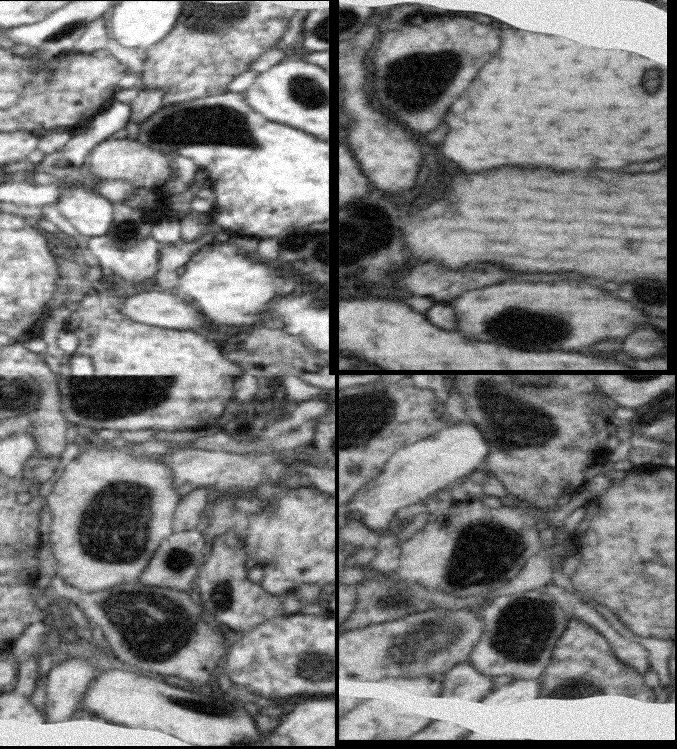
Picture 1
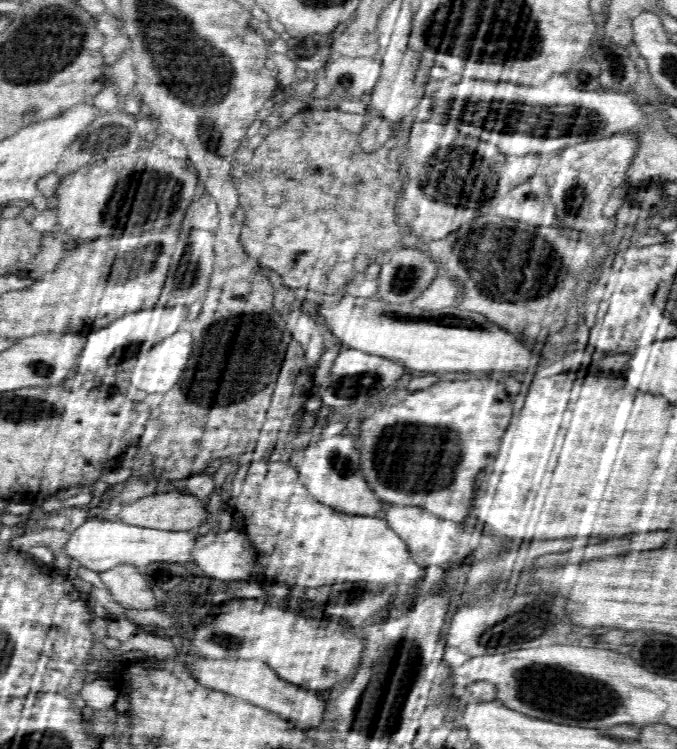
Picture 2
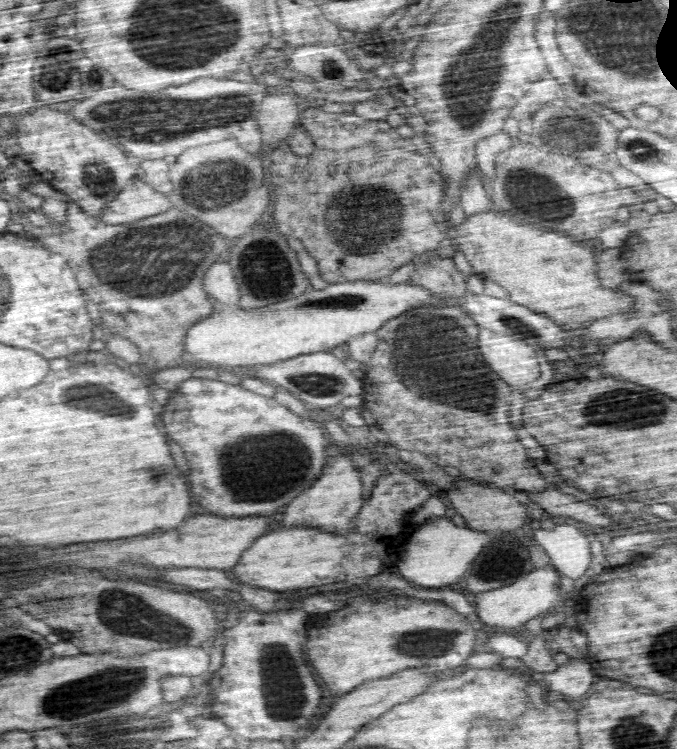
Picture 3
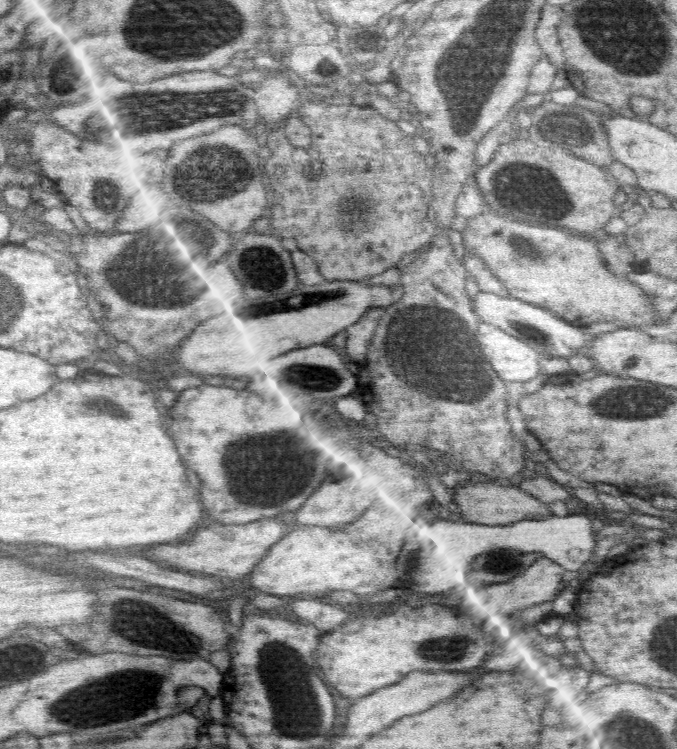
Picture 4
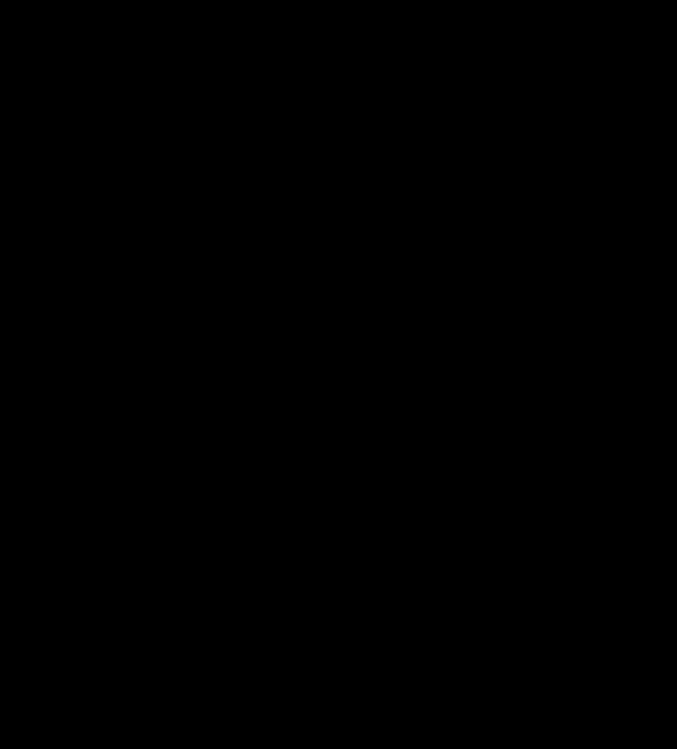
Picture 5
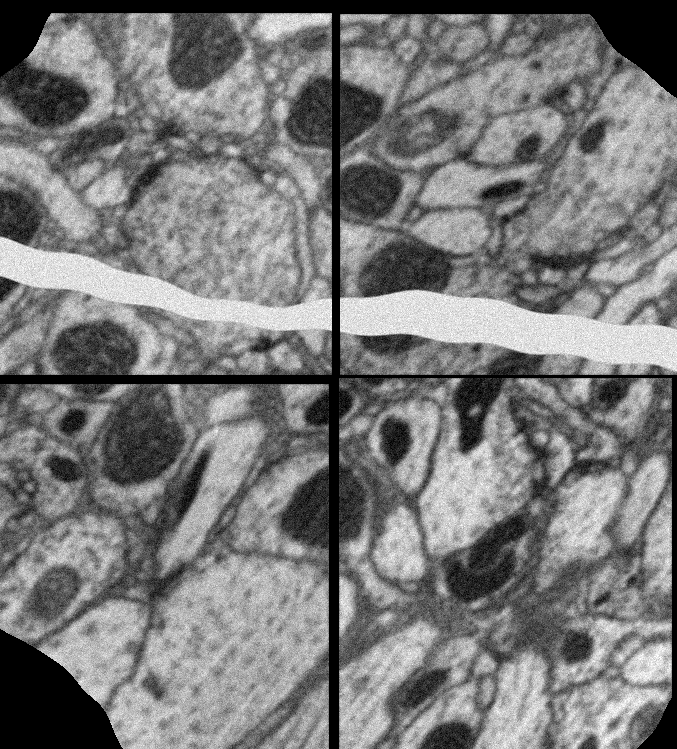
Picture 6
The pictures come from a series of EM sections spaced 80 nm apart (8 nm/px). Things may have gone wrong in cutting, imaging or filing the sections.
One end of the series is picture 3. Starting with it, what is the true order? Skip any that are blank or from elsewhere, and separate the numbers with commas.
3, 4, 2, 6, 1

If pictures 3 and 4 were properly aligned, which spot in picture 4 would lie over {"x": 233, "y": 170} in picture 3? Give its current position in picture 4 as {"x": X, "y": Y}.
{"x": 228, "y": 163}

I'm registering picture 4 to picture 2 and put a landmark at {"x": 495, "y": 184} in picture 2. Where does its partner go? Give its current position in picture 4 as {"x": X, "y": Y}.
{"x": 175, "y": 177}

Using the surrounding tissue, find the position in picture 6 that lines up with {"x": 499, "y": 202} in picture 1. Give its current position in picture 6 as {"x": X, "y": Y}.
{"x": 363, "y": 657}

